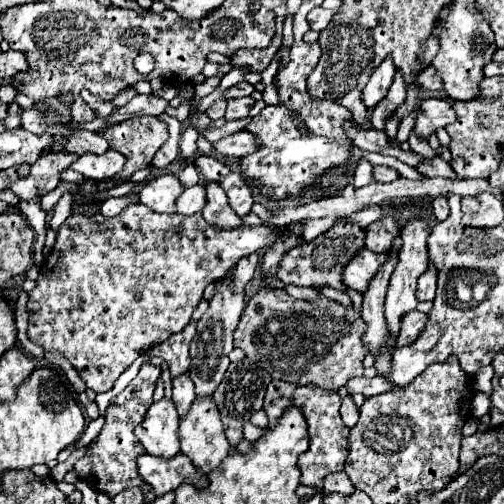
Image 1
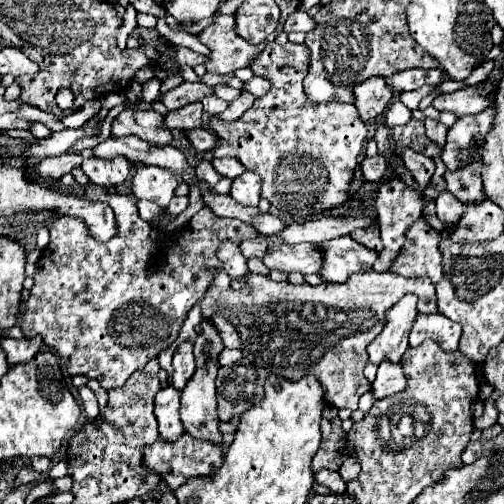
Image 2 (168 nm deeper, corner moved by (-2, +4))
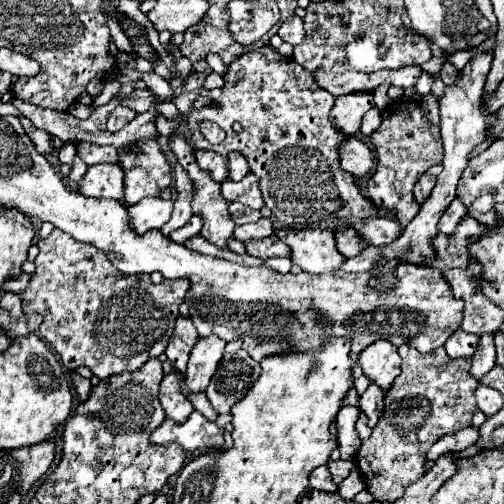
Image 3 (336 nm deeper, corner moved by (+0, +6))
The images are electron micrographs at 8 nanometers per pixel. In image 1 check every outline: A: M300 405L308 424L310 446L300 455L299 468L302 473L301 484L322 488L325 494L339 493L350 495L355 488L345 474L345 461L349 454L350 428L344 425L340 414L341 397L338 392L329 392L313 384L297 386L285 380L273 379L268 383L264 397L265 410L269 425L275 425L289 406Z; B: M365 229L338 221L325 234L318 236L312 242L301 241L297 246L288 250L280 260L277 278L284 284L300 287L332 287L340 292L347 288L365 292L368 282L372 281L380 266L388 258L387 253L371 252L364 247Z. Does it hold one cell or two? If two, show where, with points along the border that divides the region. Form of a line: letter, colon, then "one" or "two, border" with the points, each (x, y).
A: two, border (343, 471), (330, 473), (322, 481), (321, 487)
B: two, border (363, 247), (343, 267), (342, 281), (347, 287)

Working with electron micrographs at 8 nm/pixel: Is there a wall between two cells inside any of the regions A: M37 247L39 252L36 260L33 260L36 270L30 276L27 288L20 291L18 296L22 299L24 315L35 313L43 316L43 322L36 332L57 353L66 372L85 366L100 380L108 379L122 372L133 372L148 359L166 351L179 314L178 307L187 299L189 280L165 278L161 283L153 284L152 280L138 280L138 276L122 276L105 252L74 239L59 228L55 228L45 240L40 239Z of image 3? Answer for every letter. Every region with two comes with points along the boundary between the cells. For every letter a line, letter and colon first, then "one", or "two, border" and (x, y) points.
A: one

